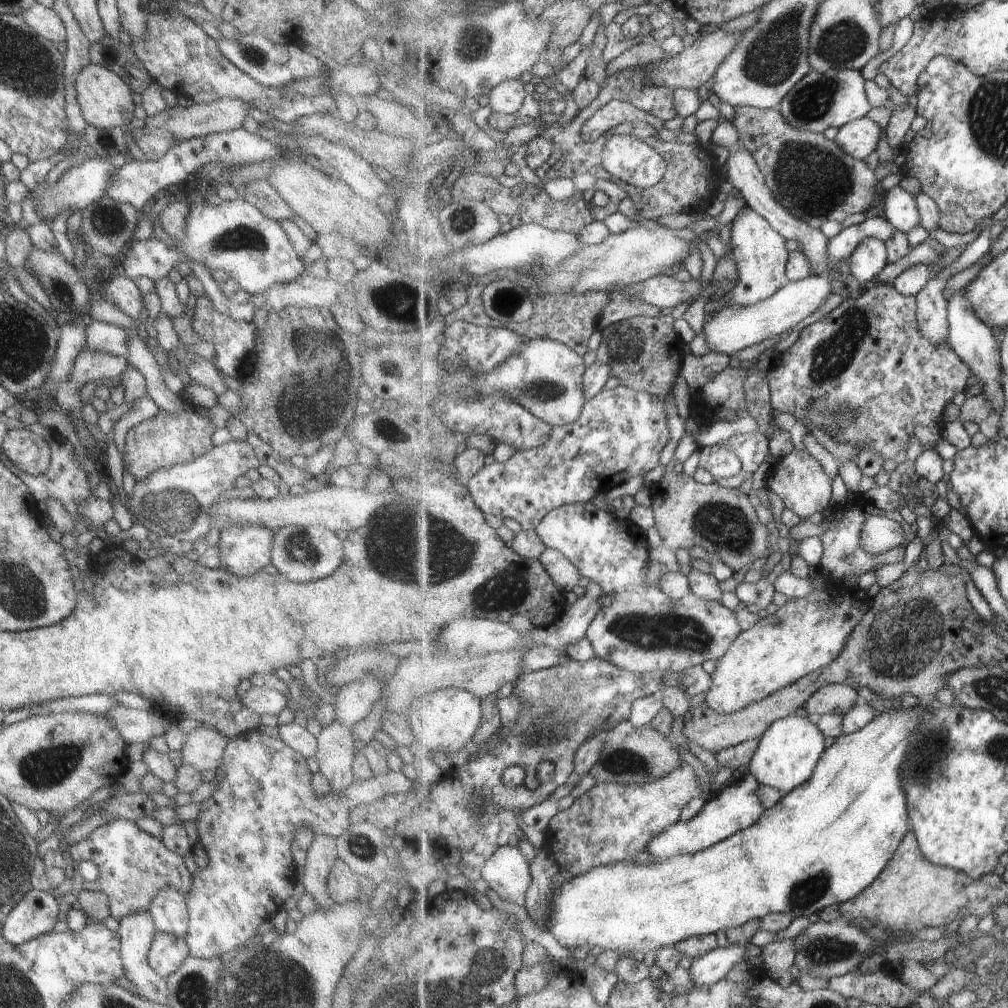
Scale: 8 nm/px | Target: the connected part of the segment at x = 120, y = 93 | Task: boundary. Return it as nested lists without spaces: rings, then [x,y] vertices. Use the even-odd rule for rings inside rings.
[[[89,63],[84,66],[75,77],[74,87],[76,101],[80,106],[80,113],[87,125],[100,129],[111,127],[125,127],[133,118],[134,104],[131,101],[130,88],[113,71],[106,67]]]

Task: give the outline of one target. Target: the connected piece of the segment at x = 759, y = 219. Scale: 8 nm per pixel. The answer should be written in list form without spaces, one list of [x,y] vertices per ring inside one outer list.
[[[744,205],[730,224],[730,246],[736,261],[738,283],[719,297],[716,301],[708,301],[705,313],[721,310],[722,307],[752,305],[773,296],[781,287],[787,285],[786,266],[790,255],[787,250],[787,239],[771,226],[771,223],[751,207]]]

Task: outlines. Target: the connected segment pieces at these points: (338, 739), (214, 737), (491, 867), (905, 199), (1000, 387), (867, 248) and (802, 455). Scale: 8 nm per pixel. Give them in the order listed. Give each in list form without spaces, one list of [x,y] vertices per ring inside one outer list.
[[[330,722],[321,728],[315,736],[314,756],[317,773],[329,782],[327,794],[339,794],[349,786],[354,778],[351,774],[351,764],[354,755],[353,740],[350,728],[341,726],[337,722]]]
[[[199,726],[187,735],[181,744],[178,750],[181,754],[181,762],[201,773],[216,770],[223,762],[221,758],[223,758],[223,750],[227,742],[229,738],[223,736],[221,732],[209,726]]]
[[[501,845],[494,853],[484,855],[481,875],[503,900],[526,906],[530,891],[531,863],[518,847]]]
[[[897,185],[885,192],[884,202],[878,211],[896,228],[909,232],[921,223],[920,210],[914,197]]]
[[[964,290],[955,292],[949,300],[949,322],[950,335],[948,336],[949,344],[954,348],[954,351],[959,355],[959,358],[968,364],[969,376],[973,375],[978,380],[977,384],[982,386],[981,394],[985,395],[989,408],[992,412],[1004,411],[1006,402],[1006,394],[1004,391],[1005,379],[1002,373],[1002,338],[999,339],[993,334],[992,328],[982,319],[979,318],[978,312],[970,303],[970,299],[964,294]]]
[[[866,238],[849,258],[852,273],[861,284],[870,286],[874,278],[889,263],[887,245],[878,238]]]
[[[794,450],[785,458],[775,461],[769,467],[765,482],[781,497],[786,508],[795,512],[801,520],[807,521],[807,518],[813,516],[815,512],[830,512],[833,509],[829,506],[833,498],[833,479],[827,476],[827,472],[817,460],[811,455],[806,455],[808,453],[806,450],[802,451]]]

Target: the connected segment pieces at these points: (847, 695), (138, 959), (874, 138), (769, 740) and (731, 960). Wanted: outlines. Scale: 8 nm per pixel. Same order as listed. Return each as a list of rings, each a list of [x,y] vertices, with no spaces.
[[[835,683],[815,693],[805,708],[818,717],[828,714],[846,715],[858,702],[857,686]]]
[[[139,910],[135,914],[123,916],[119,922],[116,936],[119,940],[119,960],[121,960],[121,974],[135,988],[137,998],[143,1001],[162,1004],[166,1002],[167,986],[166,978],[159,978],[146,964],[146,955],[154,938],[153,924],[148,910]]]
[[[865,116],[849,121],[838,129],[834,141],[853,158],[863,161],[871,152],[876,152],[879,141],[882,140],[882,132],[879,123]]]
[[[795,713],[779,719],[766,730],[760,738],[758,749],[751,757],[751,762],[746,767],[755,774],[761,784],[786,794],[814,776],[815,769],[826,750],[825,735],[818,723]]]
[[[729,944],[726,948],[716,948],[695,960],[690,970],[693,986],[711,986],[725,978],[725,974],[745,958],[747,946]]]

